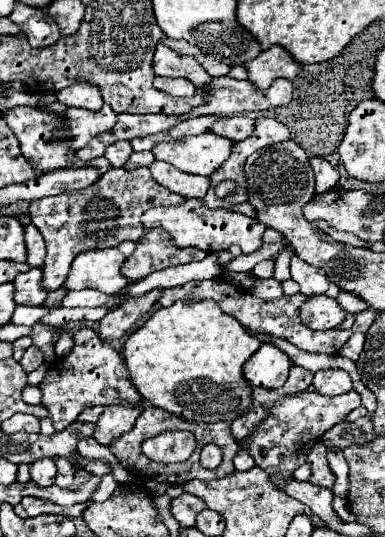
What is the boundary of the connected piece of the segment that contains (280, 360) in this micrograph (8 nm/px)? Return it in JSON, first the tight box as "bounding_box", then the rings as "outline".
{"bounding_box":[243,342,293,388],"outline":[[[263,342],[261,348],[245,362],[243,374],[251,386],[279,388],[287,382],[293,362],[275,344]]]}

